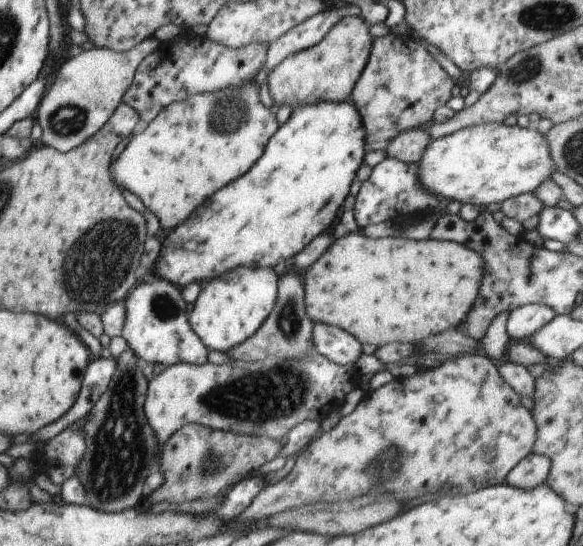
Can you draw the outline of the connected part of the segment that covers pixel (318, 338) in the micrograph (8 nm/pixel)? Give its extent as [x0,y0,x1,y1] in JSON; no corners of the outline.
[312,323,361,365]

